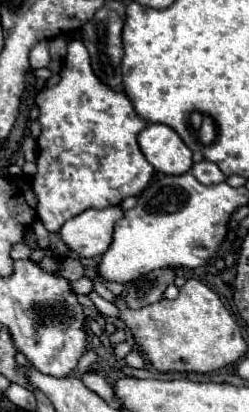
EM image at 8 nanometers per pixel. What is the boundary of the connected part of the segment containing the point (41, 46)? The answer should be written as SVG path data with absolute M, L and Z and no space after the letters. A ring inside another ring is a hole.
M39 42L31 54L29 54L29 62L31 62L31 68L37 70L37 68L45 68L49 66L49 48L47 48L47 42Z

